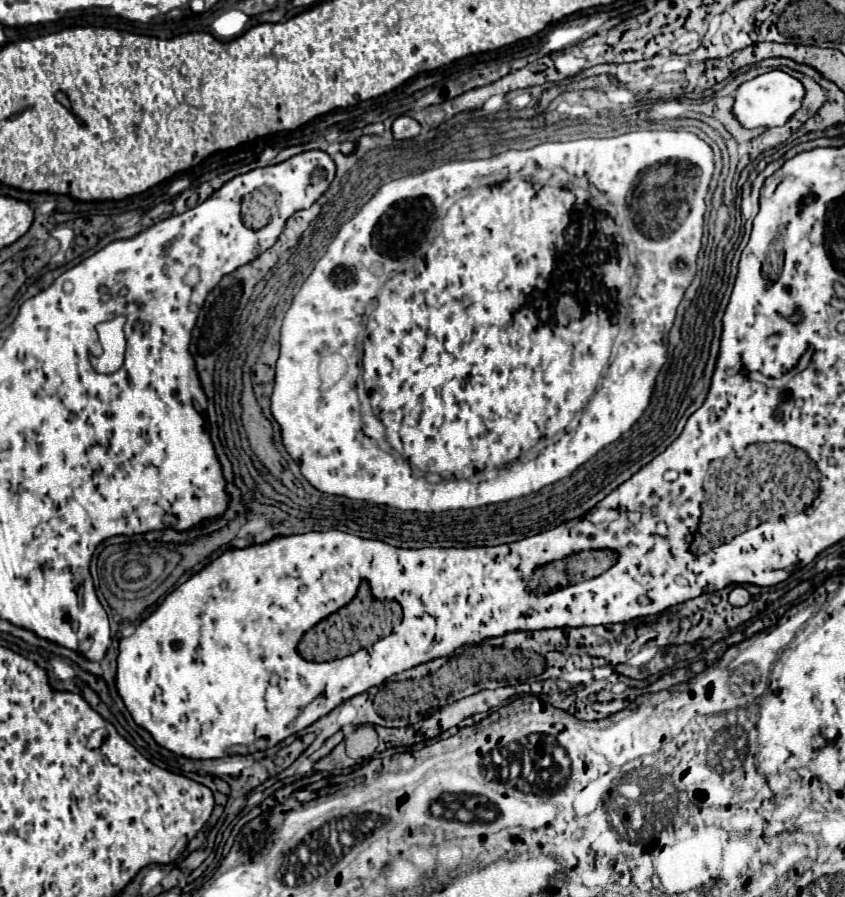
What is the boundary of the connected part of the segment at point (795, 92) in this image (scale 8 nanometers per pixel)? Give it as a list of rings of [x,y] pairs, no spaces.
[[[770,70],[738,86],[738,90],[734,92],[732,114],[736,116],[740,126],[748,130],[776,128],[776,126],[784,126],[800,110],[804,96],[806,96],[806,88],[798,78],[790,76],[784,70]]]

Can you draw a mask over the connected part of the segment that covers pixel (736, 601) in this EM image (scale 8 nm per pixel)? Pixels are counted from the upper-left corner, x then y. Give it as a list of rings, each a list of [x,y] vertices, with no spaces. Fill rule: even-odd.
[[[736,586],[732,592],[730,592],[730,604],[732,606],[744,606],[744,604],[748,604],[748,600],[750,600],[750,592],[744,588],[744,586]]]

